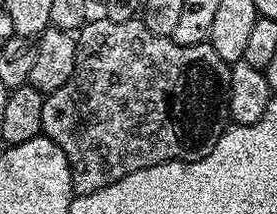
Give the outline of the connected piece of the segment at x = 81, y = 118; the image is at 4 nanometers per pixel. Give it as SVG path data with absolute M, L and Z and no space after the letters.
M98 19L90 20L81 26L76 34L77 54L75 55L75 71L71 71L71 79L59 87L59 91L48 94L43 103L42 134L49 137L67 155L67 163L71 167L74 194L94 193L135 171L143 171L147 167L155 167L159 163L168 161L198 161L207 156L211 147L217 146L217 138L222 136L227 125L227 102L229 99L229 71L230 66L207 43L199 45L180 45L172 37L160 37L147 31L144 20L134 19L127 23L115 23Z

